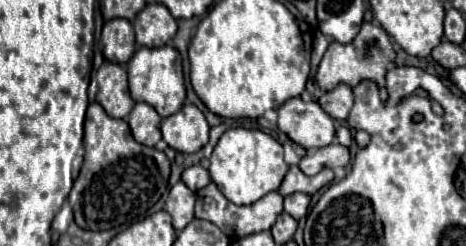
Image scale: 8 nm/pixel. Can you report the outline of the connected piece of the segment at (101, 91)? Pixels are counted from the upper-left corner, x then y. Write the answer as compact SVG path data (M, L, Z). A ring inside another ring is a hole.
M104 62L100 70L93 70L88 86L90 102L98 102L108 116L126 118L134 108L134 100L128 92L126 68L120 64Z

